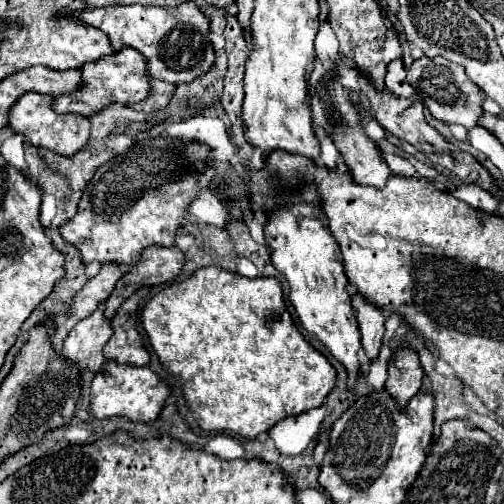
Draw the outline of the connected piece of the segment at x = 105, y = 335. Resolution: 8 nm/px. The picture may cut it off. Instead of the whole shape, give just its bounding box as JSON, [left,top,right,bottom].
[64,303,112,373]

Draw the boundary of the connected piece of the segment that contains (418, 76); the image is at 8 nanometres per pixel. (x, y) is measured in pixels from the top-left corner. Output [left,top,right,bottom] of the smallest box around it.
[406,57,484,129]

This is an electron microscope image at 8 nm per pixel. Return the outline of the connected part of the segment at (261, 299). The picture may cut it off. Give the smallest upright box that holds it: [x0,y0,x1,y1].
[142,267,336,439]

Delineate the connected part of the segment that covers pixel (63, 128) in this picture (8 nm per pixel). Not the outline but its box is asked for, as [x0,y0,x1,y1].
[10,93,90,155]

